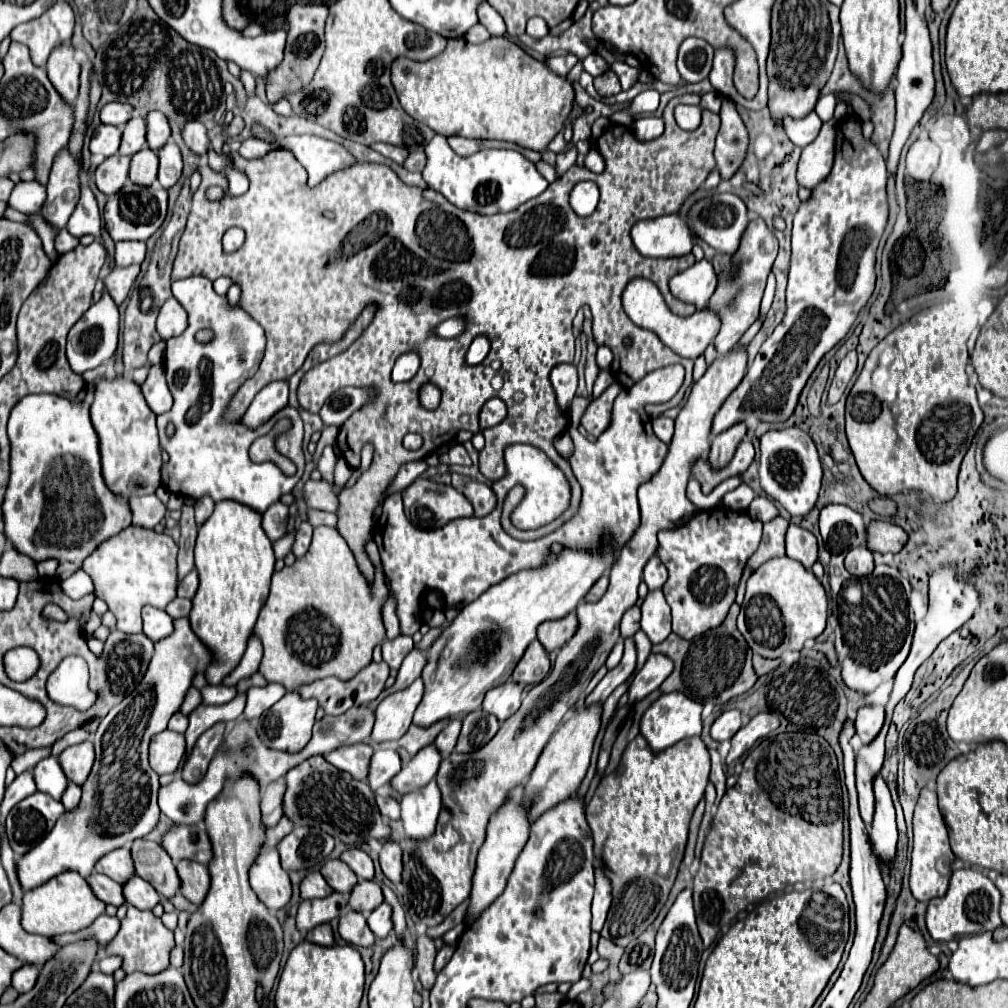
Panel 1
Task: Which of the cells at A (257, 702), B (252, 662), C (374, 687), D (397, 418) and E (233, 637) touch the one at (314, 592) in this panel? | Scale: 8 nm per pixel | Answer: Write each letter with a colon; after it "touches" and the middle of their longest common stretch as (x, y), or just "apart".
A: touches (280, 684)
B: touches (262, 649)
C: touches (335, 677)
D: touches (356, 557)
E: touches (264, 603)

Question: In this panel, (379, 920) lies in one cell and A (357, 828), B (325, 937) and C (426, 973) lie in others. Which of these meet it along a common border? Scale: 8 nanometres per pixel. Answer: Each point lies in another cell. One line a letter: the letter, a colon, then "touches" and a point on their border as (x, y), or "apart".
A: apart
B: apart
C: apart

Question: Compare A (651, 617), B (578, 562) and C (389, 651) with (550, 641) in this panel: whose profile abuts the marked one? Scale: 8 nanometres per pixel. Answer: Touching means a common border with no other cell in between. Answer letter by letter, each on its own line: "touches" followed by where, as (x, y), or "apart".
A: apart
B: touches (552, 619)
C: apart

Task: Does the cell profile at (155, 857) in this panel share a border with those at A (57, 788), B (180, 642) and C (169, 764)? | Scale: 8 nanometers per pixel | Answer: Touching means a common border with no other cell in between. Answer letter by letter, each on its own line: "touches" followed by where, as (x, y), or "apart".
A: apart
B: touches (139, 838)
C: apart

